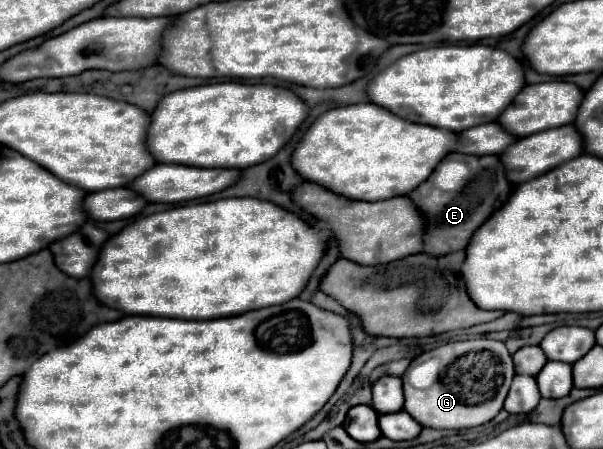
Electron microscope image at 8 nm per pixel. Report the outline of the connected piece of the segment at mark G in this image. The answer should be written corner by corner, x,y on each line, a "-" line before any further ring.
454,341
424,355
440,359
438,381
430,389
414,389
404,377
404,411
410,413
410,417
414,417
422,427
468,429
484,425
498,415
508,395
512,377
516,375
512,357
502,341

